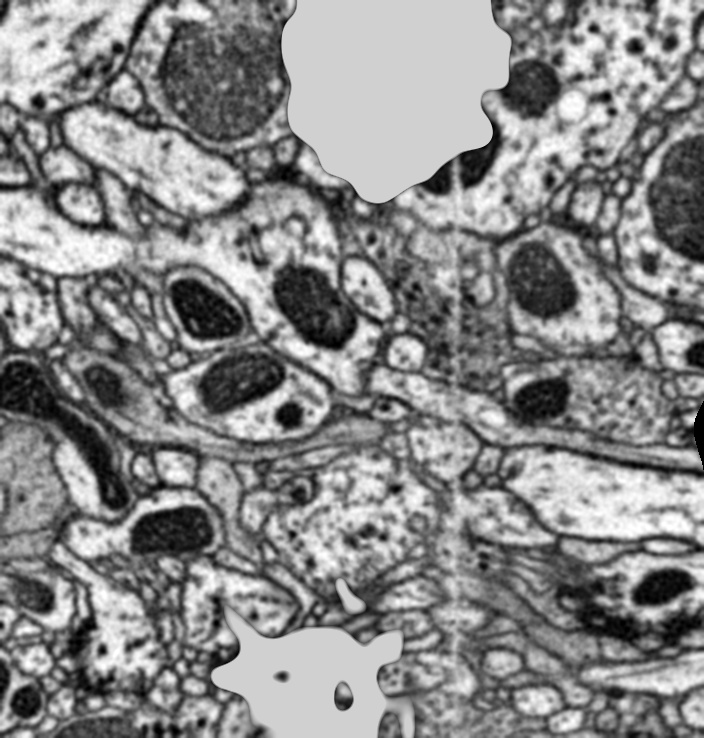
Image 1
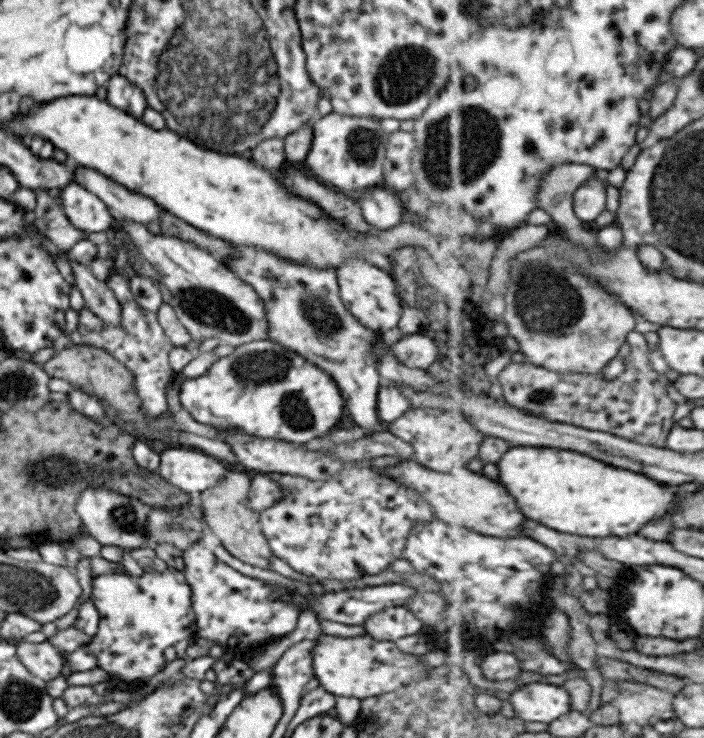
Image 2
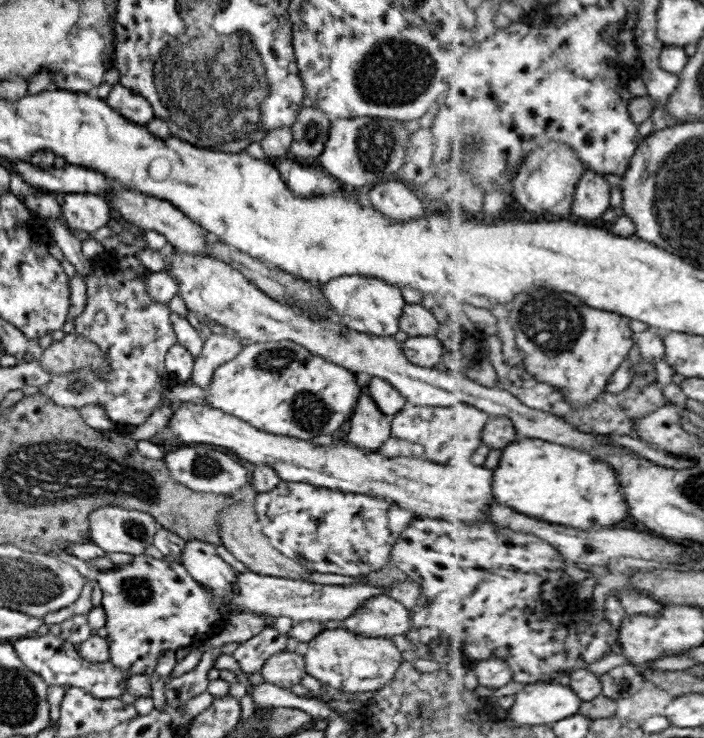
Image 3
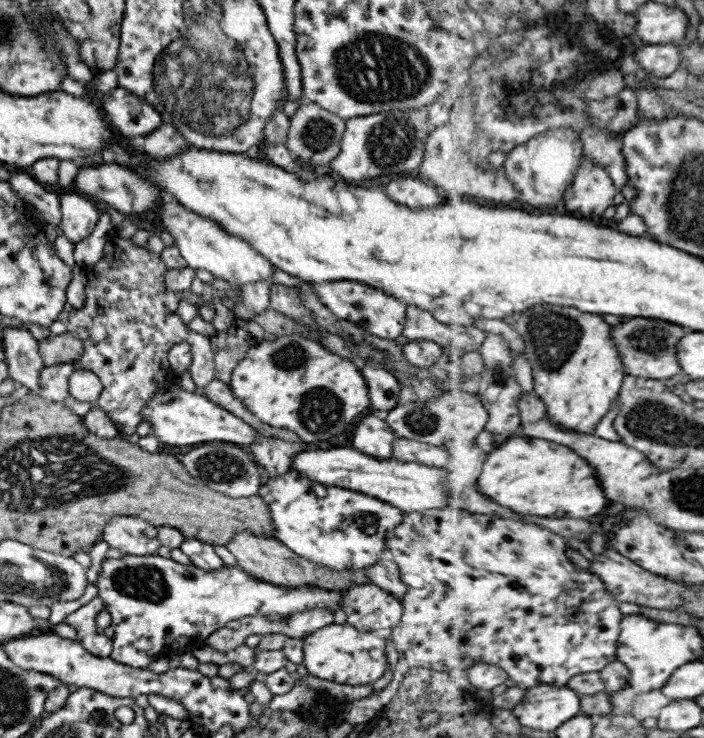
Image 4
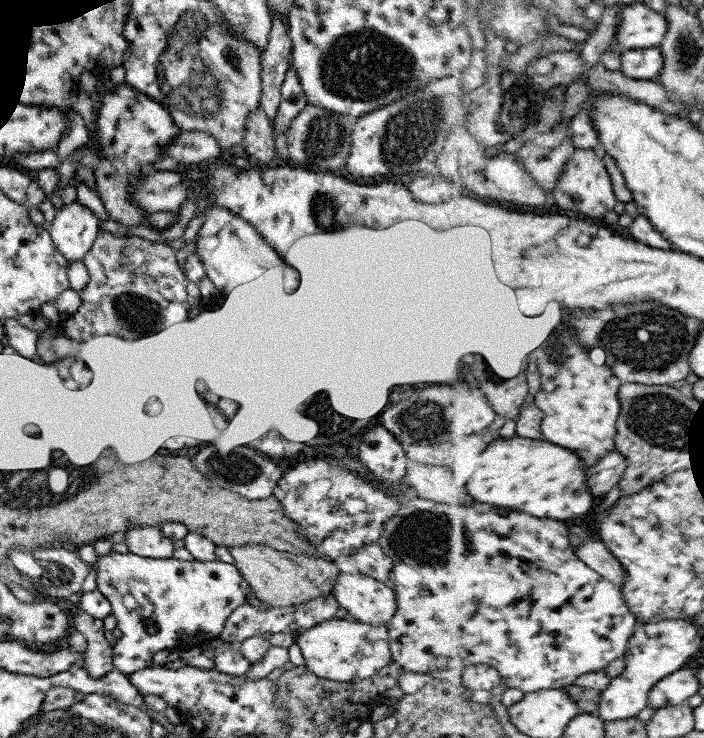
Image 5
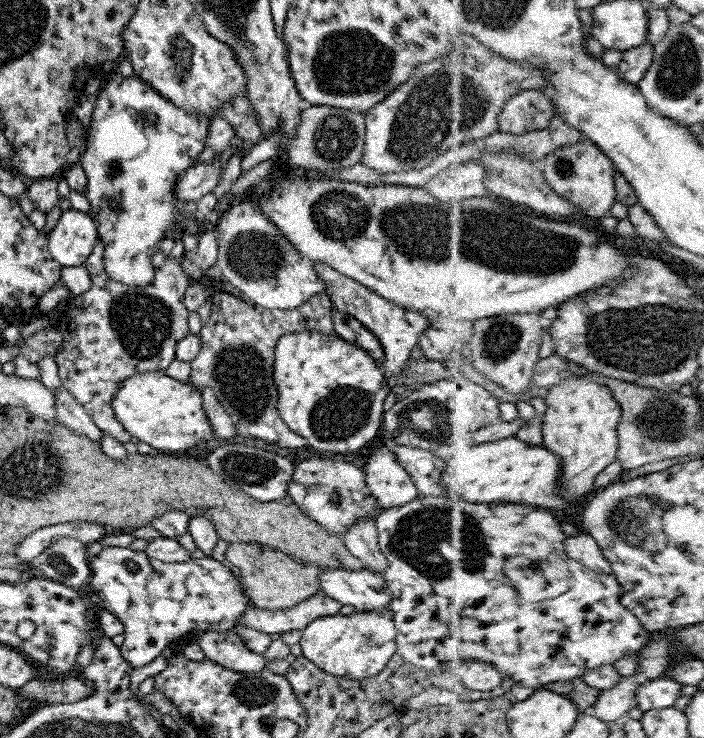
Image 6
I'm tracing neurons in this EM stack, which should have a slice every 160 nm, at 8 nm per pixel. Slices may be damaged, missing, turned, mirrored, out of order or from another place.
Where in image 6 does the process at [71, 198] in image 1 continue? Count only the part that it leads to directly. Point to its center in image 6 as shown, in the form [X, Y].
[72, 238]

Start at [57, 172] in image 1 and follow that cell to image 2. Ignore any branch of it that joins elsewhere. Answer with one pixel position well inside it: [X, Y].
[122, 204]

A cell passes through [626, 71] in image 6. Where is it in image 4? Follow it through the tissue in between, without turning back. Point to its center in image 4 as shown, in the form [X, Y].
[661, 61]

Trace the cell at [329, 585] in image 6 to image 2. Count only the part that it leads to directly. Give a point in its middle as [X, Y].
[393, 624]

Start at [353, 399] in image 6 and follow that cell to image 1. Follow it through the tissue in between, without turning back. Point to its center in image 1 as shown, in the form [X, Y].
[251, 394]

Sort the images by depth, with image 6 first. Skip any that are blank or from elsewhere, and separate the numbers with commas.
6, 5, 4, 3, 2, 1

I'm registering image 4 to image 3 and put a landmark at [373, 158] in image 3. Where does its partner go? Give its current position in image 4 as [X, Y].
[373, 158]

